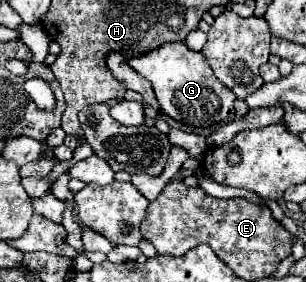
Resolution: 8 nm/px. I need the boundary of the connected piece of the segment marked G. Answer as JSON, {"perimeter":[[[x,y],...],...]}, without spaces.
{"perimeter":[[[164,44],[162,48],[146,52],[144,56],[132,58],[128,64],[136,68],[140,76],[150,80],[162,112],[190,128],[220,126],[234,116],[236,96],[218,82],[204,56],[190,50],[186,44]]]}

